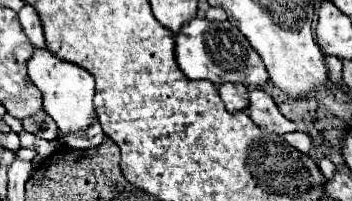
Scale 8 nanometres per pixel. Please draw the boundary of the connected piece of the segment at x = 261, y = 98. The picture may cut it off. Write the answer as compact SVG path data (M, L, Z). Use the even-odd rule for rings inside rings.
M255 88L249 92L249 100L251 100L251 104L249 104L247 114L259 128L263 128L267 132L275 132L275 134L287 134L287 132L297 130L295 122L287 120L279 112L279 108L275 106L275 102L271 100L271 96L267 92Z

